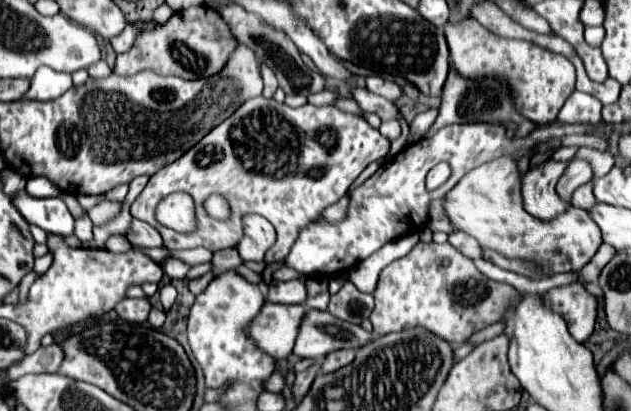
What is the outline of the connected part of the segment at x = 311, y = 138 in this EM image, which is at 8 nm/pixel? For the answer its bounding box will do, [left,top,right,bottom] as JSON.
[132,96,390,262]

